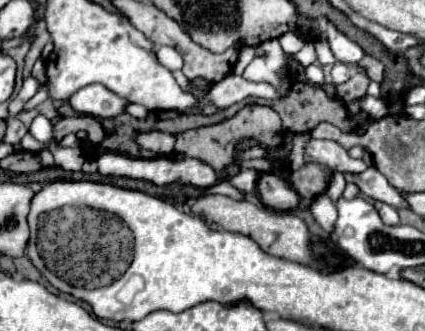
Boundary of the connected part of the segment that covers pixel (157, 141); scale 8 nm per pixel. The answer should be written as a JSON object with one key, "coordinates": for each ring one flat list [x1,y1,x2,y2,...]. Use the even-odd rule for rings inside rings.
{"coordinates":[[162,131,140,133,140,137,136,137,136,145,140,145,140,149,148,149,152,153,166,155,174,149,174,137,168,133,162,133]]}

